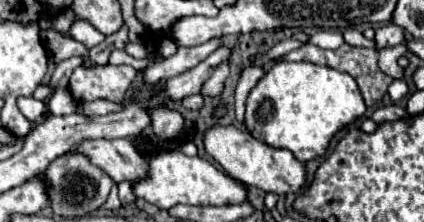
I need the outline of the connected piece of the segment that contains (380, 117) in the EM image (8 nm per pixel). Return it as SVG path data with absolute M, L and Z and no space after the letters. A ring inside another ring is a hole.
M382 106L382 108L376 108L374 114L372 114L372 120L376 124L384 124L384 122L394 122L394 120L400 120L400 118L406 118L408 112L406 108L400 108L400 106Z

